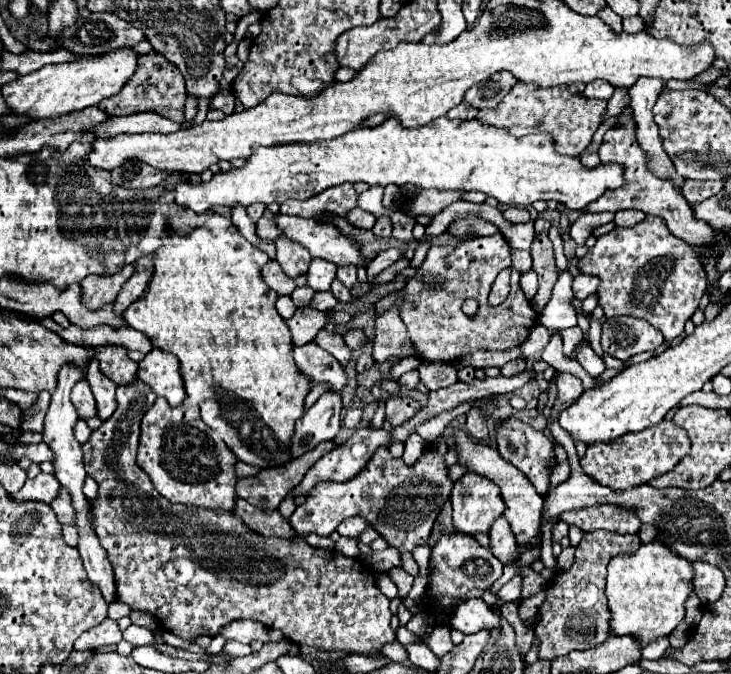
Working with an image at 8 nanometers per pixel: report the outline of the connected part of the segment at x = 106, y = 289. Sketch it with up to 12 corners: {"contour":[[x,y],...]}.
{"contour":[[124,265],[118,273],[90,275],[82,281],[84,301],[100,307],[116,299],[136,271]]}

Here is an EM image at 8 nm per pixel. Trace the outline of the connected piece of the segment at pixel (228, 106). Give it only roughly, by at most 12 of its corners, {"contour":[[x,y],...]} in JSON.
{"contour":[[230,91],[218,93],[210,109],[234,113],[234,97]]}

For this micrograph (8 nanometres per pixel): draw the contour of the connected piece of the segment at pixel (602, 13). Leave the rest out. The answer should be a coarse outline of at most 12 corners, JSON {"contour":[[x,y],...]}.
{"contour":[[600,9],[598,17],[614,33],[622,31],[622,19],[610,9]]}

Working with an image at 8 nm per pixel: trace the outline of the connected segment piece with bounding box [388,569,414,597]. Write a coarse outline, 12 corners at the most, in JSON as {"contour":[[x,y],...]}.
{"contour":[[392,569],[388,575],[398,585],[400,597],[406,597],[414,577],[404,569]]}

